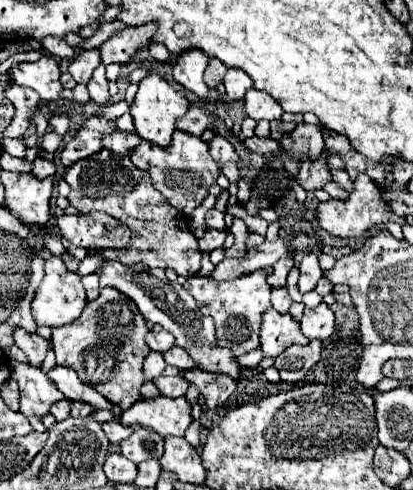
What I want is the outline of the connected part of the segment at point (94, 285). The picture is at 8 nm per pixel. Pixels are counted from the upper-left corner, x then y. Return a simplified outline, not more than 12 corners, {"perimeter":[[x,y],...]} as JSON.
{"perimeter":[[87,275],[81,279],[87,291],[87,301],[99,295],[99,277]]}

